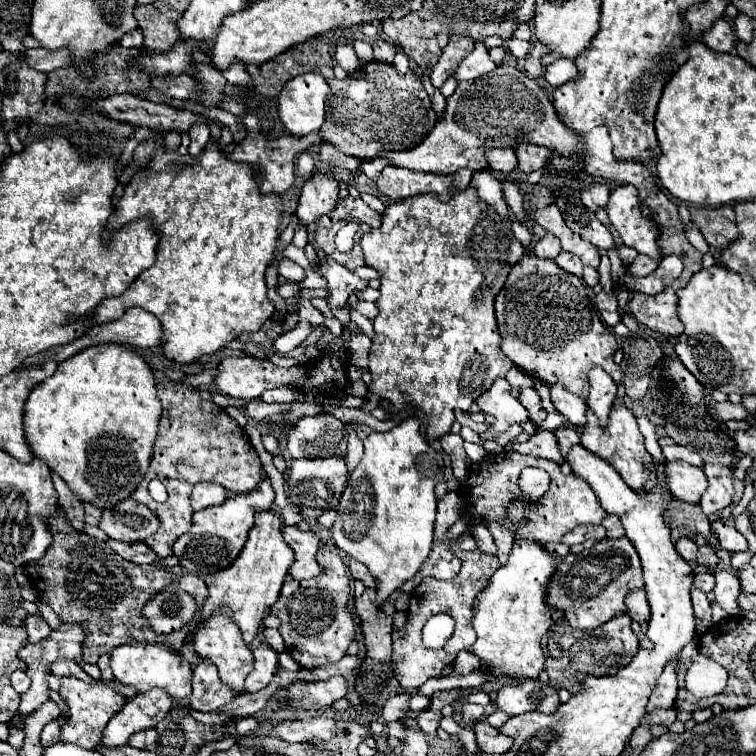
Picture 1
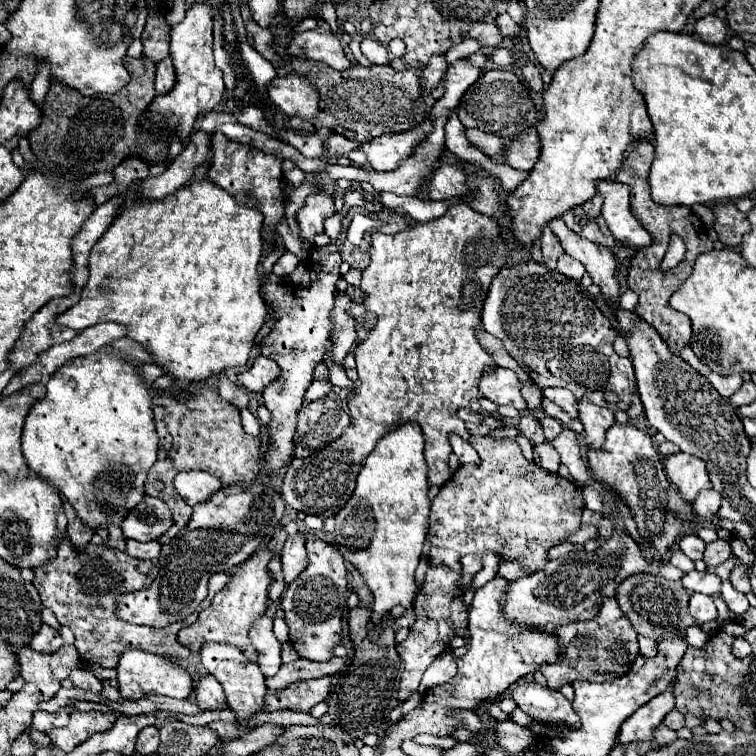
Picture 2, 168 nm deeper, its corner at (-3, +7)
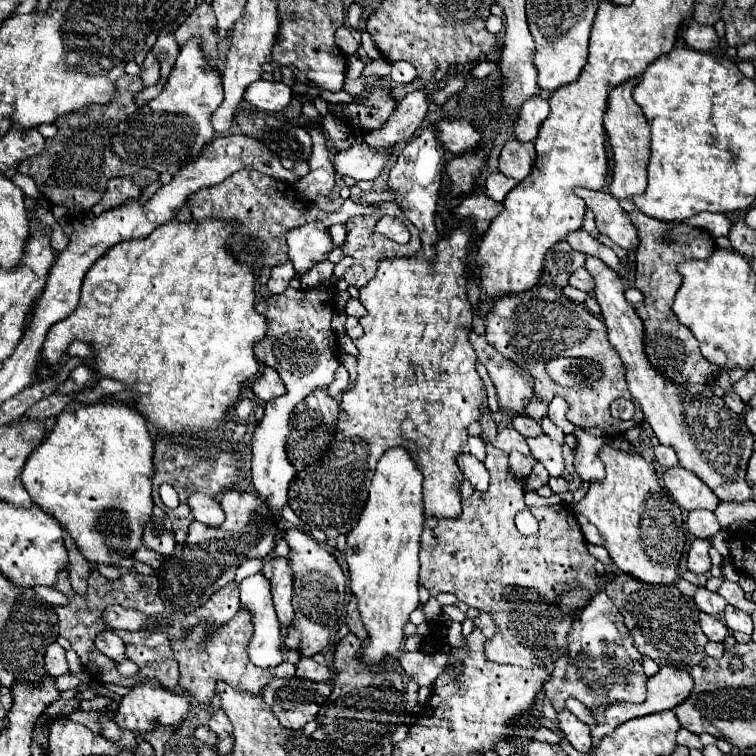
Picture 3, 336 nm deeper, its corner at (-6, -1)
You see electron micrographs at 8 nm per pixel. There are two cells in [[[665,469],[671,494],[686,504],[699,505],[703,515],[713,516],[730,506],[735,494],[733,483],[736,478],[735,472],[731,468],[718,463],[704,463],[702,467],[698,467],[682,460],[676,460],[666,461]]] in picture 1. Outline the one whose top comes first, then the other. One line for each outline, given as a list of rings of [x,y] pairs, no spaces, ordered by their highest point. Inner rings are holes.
[[[676,460],[666,461],[665,469],[671,494],[681,502],[698,505],[701,495],[708,487],[708,481],[702,467]]]
[[[704,463],[703,473],[708,481],[708,487],[701,495],[699,507],[703,515],[713,516],[713,514],[730,506],[735,494],[735,472],[727,466],[718,463]]]

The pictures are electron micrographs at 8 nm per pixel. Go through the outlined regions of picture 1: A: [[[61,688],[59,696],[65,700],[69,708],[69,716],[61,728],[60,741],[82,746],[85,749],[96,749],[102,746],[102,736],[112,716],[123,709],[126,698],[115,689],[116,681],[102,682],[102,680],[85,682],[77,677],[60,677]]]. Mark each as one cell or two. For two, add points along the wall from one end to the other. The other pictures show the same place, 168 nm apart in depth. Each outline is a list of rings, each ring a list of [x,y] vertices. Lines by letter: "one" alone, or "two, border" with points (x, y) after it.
A: one

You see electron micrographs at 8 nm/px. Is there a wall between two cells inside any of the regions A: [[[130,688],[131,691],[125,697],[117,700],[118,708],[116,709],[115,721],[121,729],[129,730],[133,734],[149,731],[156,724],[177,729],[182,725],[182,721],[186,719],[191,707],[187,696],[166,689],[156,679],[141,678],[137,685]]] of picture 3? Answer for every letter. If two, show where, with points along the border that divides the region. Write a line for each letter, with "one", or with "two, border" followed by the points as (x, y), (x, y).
A: one

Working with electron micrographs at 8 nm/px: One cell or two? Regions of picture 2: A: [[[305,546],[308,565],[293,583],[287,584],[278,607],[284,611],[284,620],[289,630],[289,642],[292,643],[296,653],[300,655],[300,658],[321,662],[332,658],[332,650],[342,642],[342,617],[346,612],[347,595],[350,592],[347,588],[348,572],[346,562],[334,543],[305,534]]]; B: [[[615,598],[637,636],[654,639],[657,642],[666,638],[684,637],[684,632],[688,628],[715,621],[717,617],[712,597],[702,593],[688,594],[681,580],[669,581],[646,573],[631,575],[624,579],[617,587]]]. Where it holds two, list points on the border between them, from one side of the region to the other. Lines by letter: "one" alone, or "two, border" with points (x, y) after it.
A: one
B: two, border (691, 594), (688, 609), (697, 624)

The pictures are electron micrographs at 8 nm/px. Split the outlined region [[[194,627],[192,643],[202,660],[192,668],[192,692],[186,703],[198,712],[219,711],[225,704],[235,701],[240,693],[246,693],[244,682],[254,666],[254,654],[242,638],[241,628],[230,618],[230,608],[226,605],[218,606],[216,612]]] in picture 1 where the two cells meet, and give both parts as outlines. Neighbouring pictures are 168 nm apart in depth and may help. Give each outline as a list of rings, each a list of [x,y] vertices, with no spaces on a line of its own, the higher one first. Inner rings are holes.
[[[218,606],[216,612],[201,619],[194,627],[191,635],[195,652],[200,658],[213,662],[224,685],[230,686],[235,693],[246,693],[244,682],[254,666],[254,654],[242,638],[241,628],[230,618],[230,608]]]
[[[202,659],[192,668],[192,692],[186,702],[190,709],[203,713],[219,711],[238,695],[224,685],[213,662]]]

